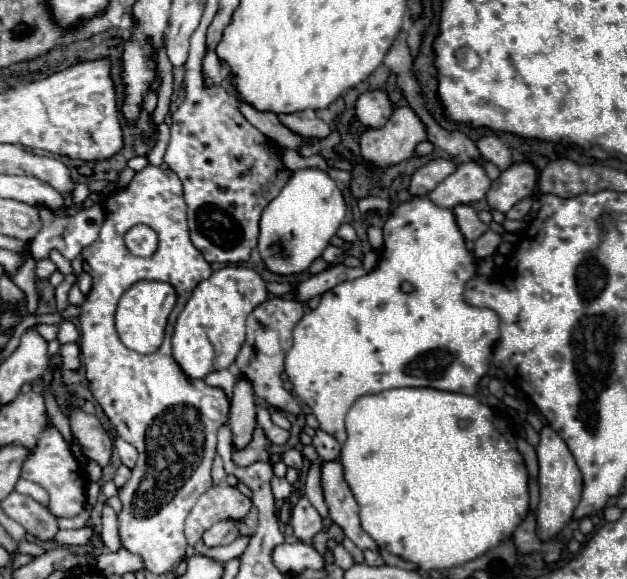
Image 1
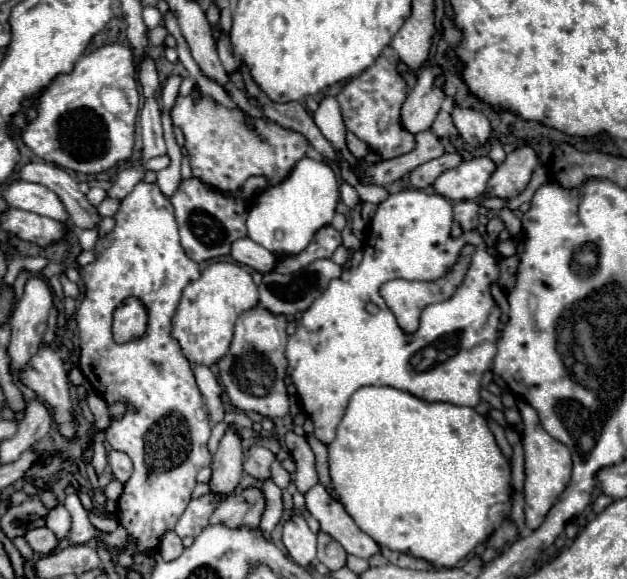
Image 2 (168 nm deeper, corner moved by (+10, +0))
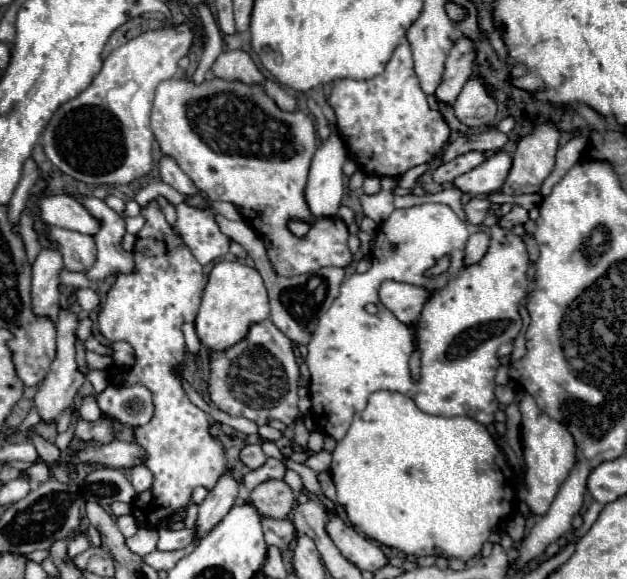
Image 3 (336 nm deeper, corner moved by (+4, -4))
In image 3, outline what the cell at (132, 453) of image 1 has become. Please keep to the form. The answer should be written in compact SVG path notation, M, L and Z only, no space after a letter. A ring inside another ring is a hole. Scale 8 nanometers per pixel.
M137 466L137 468L131 468L131 484L133 488L139 492L147 492L147 488L151 488L153 484L153 476L151 476L151 470L147 466Z

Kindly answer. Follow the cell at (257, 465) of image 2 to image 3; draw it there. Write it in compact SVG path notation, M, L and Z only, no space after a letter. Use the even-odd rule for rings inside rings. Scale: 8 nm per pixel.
M253 444L253 446L245 446L245 448L241 450L239 458L241 458L241 462L243 462L247 468L251 468L251 470L263 466L265 460L267 460L267 456L265 456L263 450L261 450L261 446L257 446L257 444Z

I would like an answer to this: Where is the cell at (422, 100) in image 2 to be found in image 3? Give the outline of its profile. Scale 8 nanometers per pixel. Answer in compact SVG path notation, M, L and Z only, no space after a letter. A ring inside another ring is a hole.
M461 36L455 42L455 46L449 52L449 58L445 62L443 82L439 84L439 88L435 92L439 102L453 102L457 98L457 94L463 88L463 84L471 76L471 68L473 68L475 56L477 56L475 42L465 38L465 36Z

